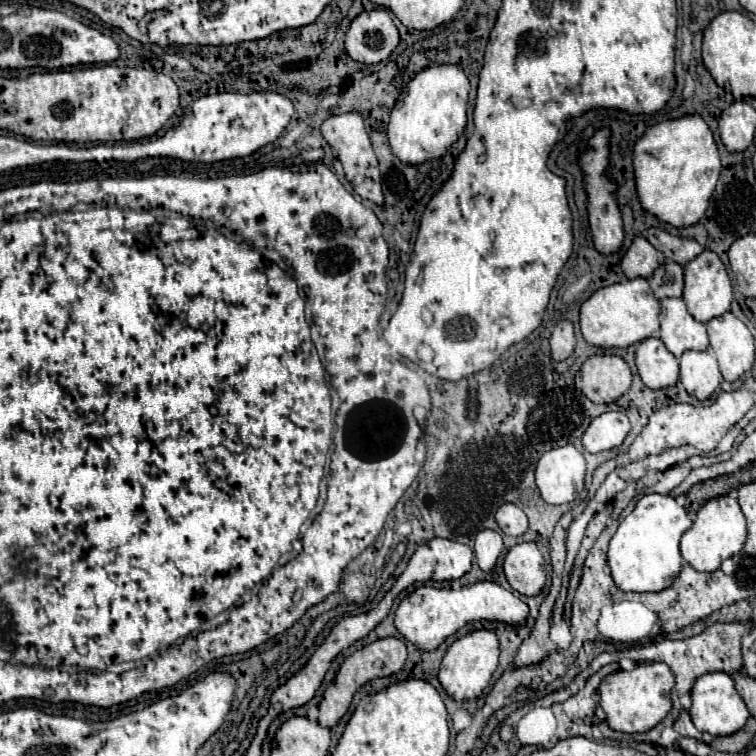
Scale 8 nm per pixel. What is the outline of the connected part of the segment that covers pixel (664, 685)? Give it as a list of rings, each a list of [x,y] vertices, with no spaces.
[[[643,662],[631,672],[621,670],[621,672],[615,672],[611,676],[603,678],[603,682],[599,686],[599,704],[605,710],[607,722],[613,730],[619,730],[619,732],[649,732],[661,720],[665,720],[665,716],[671,710],[671,706],[673,706],[673,702],[671,702],[673,684],[675,684],[675,676],[673,676],[673,672],[667,664],[663,664],[663,662]]]

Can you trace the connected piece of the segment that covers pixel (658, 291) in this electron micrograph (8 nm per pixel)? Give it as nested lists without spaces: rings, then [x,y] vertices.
[[[665,262],[649,278],[649,286],[657,300],[679,298],[683,294],[683,268],[675,262]]]

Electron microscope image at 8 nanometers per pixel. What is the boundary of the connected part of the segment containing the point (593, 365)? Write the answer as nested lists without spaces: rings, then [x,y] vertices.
[[[591,356],[577,372],[575,386],[595,404],[611,404],[629,390],[631,370],[621,356]]]

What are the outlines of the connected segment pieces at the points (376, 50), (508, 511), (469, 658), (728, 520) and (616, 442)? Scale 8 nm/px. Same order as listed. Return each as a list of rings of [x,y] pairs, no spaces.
[[[385,8],[361,12],[345,34],[347,54],[361,64],[379,64],[391,56],[399,44],[399,32]]]
[[[503,504],[497,514],[495,514],[495,520],[499,524],[499,528],[507,534],[507,536],[523,536],[527,532],[527,516],[525,512],[515,506],[515,504]]]
[[[477,630],[477,632],[471,632],[471,634],[463,636],[461,640],[455,640],[451,644],[451,648],[447,650],[447,654],[441,662],[437,678],[439,678],[443,690],[447,692],[449,698],[453,698],[453,700],[475,700],[489,686],[497,664],[499,664],[499,640],[495,636],[495,632]]]
[[[735,494],[719,496],[703,504],[695,516],[693,526],[681,538],[681,556],[683,560],[699,572],[715,572],[721,562],[739,554],[747,540],[747,520],[737,504]]]
[[[605,412],[591,420],[583,434],[583,448],[591,454],[619,448],[629,432],[631,424],[623,412]]]

